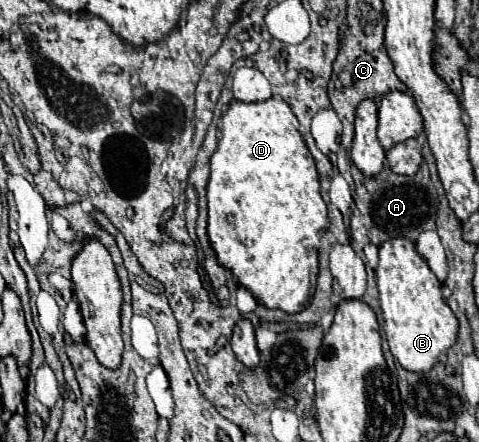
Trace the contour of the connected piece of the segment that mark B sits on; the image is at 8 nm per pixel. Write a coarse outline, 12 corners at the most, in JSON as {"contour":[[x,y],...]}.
{"contour":[[407,239],[379,247],[379,303],[399,365],[433,369],[459,321]]}

